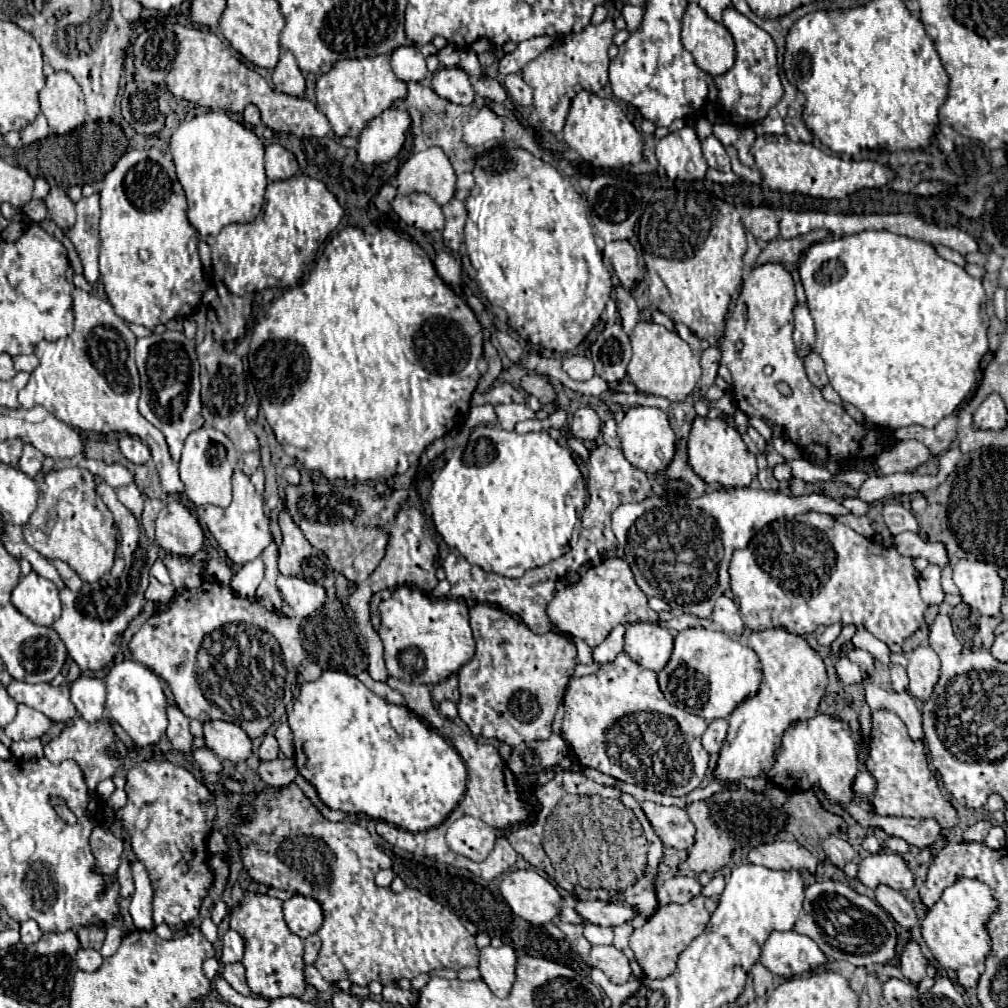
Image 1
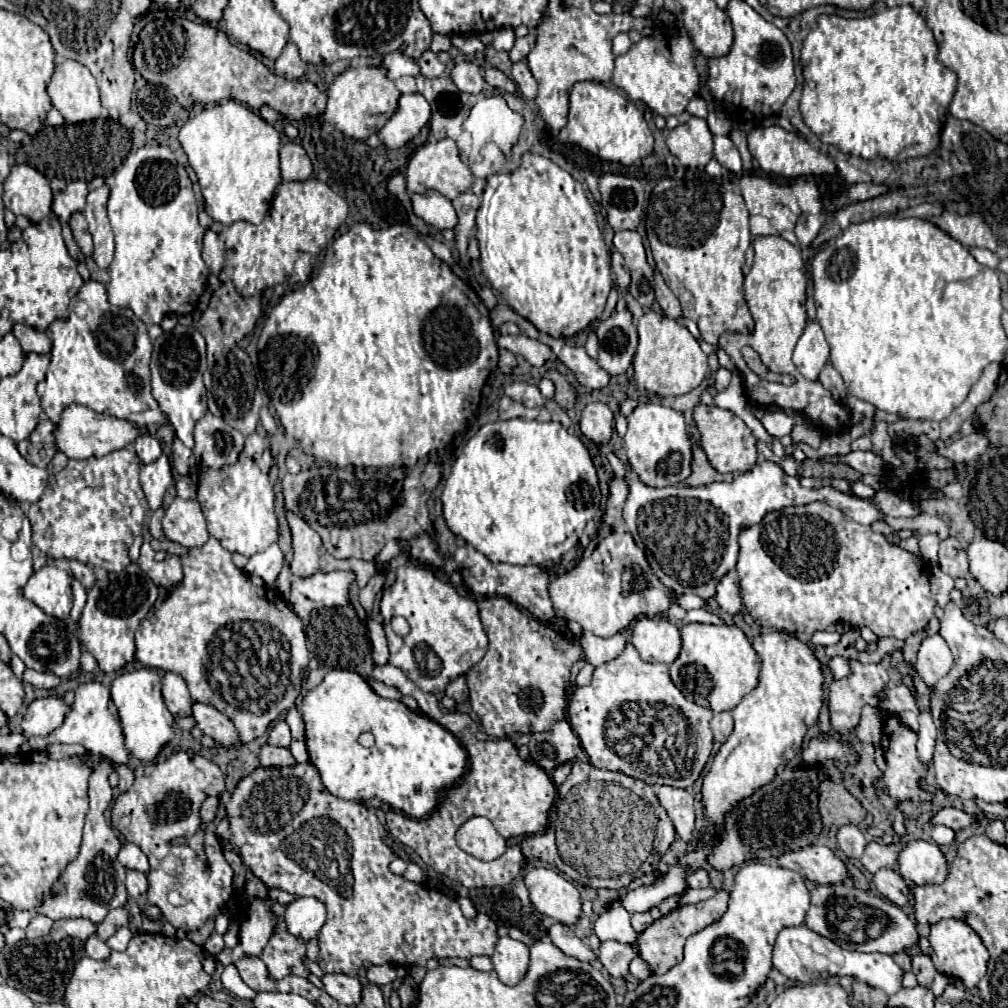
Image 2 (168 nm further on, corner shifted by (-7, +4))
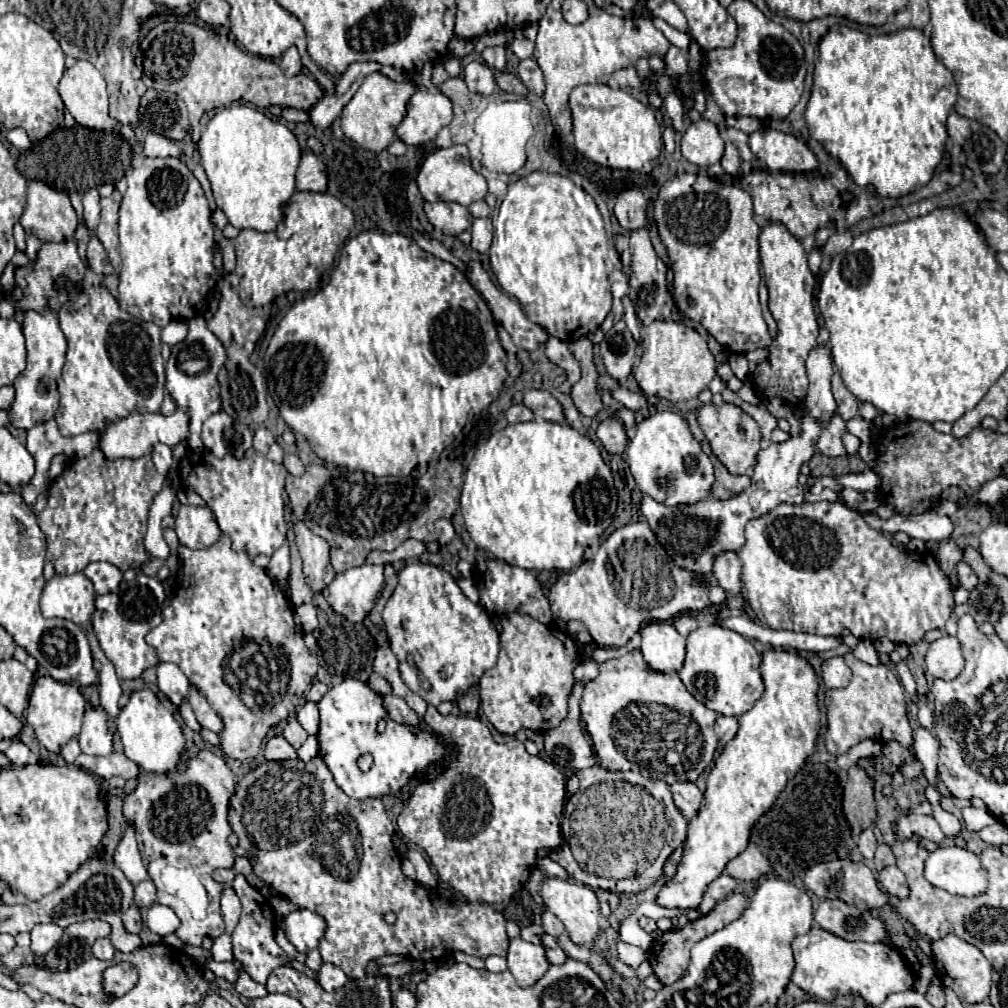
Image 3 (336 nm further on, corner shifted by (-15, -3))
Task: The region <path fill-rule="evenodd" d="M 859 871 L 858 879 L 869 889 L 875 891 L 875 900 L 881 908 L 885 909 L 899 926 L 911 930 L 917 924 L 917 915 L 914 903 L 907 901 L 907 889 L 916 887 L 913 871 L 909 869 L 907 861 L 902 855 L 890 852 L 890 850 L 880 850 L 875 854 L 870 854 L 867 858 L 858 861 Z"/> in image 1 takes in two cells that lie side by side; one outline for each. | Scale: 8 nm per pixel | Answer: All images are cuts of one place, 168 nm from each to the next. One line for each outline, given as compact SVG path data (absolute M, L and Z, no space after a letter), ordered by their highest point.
M880 850L858 861L858 879L869 889L875 890L877 885L887 885L896 891L907 894L907 889L916 887L913 871L902 855Z
M887 885L875 887L875 900L881 908L885 909L899 926L911 930L917 924L917 915L914 903L907 901L905 893L896 891Z

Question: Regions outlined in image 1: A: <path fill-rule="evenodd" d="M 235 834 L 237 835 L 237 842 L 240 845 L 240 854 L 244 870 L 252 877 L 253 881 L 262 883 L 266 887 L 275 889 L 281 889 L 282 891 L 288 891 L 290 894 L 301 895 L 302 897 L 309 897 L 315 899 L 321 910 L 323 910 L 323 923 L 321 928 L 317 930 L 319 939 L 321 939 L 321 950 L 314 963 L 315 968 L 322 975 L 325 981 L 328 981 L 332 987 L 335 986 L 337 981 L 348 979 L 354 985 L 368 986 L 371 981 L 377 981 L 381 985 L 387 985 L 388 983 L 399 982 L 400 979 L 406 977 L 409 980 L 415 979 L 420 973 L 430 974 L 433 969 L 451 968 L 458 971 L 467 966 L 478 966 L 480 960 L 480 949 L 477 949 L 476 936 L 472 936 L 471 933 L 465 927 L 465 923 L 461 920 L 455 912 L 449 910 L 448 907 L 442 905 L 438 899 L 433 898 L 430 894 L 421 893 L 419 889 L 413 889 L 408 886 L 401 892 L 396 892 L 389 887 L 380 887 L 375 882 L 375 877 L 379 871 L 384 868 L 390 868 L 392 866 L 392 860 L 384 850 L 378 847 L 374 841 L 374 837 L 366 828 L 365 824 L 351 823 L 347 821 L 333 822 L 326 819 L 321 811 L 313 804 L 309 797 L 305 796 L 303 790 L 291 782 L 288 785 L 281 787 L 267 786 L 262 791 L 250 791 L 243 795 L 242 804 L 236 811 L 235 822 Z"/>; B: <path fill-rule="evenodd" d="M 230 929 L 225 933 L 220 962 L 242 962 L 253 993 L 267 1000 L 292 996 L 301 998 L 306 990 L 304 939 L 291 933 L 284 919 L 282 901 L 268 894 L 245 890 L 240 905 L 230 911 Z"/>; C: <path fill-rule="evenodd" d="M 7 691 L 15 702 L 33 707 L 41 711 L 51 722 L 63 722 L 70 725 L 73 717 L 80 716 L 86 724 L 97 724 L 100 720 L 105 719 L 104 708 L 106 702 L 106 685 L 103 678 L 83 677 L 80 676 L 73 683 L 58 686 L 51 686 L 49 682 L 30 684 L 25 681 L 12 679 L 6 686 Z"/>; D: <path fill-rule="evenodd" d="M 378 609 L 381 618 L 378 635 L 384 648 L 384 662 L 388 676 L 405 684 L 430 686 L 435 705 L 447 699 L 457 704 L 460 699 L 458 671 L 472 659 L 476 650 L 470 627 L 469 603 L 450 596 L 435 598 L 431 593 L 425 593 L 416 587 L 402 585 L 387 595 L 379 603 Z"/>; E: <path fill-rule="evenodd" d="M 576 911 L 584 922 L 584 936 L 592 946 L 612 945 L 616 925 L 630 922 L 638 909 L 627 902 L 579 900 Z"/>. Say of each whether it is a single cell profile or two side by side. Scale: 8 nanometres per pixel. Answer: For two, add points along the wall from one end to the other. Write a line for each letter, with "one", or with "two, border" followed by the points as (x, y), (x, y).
A: one
B: two, border (230, 929), (236, 930), (244, 939), (245, 945), (242, 961)
C: two, border (69, 685), (69, 700), (78, 715)
D: two, border (457, 674), (450, 674), (444, 680), (430, 686)
E: two, border (584, 922), (592, 922), (613, 928)

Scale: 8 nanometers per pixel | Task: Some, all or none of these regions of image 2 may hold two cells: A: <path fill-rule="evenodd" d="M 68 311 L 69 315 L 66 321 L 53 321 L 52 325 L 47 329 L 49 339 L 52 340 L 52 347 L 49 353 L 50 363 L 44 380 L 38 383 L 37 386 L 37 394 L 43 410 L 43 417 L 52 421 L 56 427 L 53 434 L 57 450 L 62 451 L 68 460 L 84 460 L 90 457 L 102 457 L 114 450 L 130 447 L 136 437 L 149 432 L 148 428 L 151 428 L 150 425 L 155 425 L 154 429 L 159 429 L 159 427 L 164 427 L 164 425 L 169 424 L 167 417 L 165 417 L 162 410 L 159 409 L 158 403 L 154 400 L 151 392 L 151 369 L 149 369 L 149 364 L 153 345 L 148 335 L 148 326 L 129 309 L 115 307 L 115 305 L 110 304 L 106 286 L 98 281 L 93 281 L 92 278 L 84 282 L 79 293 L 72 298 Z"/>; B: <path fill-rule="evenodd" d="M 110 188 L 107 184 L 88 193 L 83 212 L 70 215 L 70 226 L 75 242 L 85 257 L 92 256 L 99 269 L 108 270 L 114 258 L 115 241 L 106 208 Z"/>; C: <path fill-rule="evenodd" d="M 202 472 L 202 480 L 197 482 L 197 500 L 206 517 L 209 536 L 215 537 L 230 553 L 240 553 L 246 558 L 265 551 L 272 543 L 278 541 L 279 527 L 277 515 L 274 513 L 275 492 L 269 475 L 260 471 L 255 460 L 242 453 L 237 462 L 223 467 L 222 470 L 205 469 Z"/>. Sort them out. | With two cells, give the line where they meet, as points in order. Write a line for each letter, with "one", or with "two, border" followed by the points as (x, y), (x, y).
A: two, border (54, 423), (66, 406), (76, 403), (103, 414), (128, 419), (139, 427), (147, 428)
B: two, border (83, 212), (87, 230), (92, 240), (91, 255)
C: one

